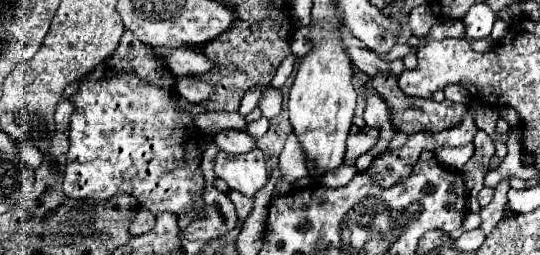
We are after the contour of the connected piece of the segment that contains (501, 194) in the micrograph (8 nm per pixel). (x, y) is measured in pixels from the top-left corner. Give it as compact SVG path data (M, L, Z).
M501 179L501 183L495 187L495 197L493 201L481 209L481 217L483 217L483 223L481 223L481 229L485 233L491 233L493 227L503 219L503 207L507 203L507 191L509 191L509 179Z

